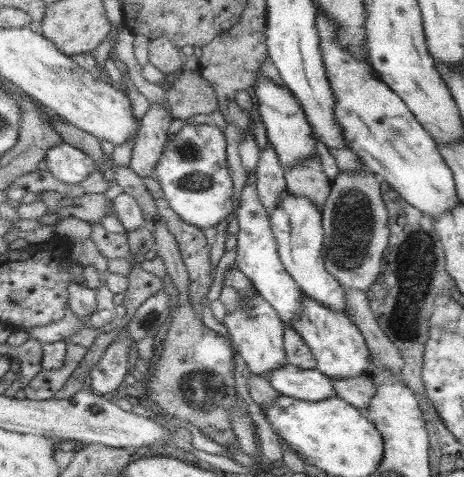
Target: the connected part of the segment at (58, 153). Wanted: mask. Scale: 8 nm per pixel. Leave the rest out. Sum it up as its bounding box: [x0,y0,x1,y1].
[44,142,96,183]

